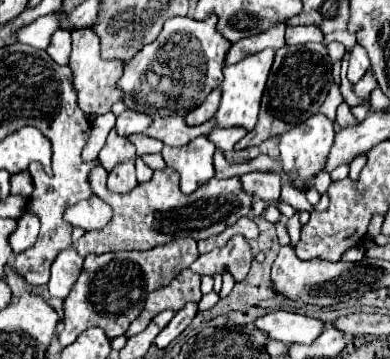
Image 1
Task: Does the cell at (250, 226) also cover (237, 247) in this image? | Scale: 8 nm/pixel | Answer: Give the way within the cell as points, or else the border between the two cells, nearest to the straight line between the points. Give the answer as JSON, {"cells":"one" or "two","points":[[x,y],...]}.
{"cells":"two","points":[[217,248],[225,247],[235,235],[243,235],[248,240]]}

